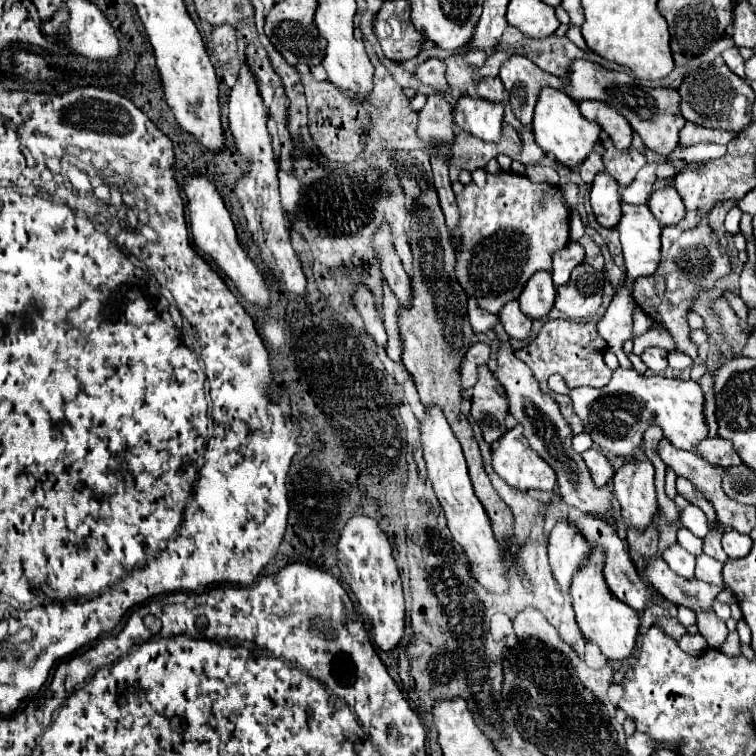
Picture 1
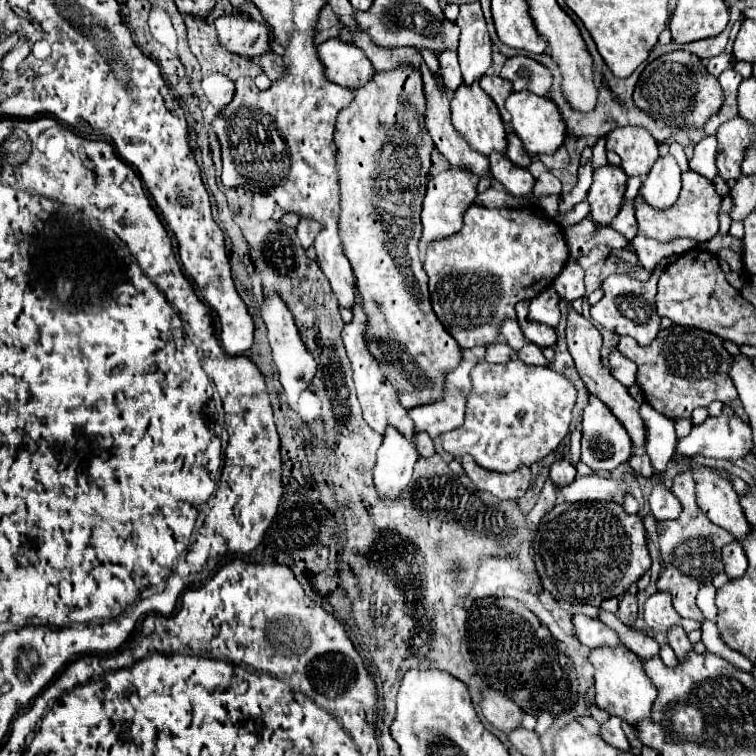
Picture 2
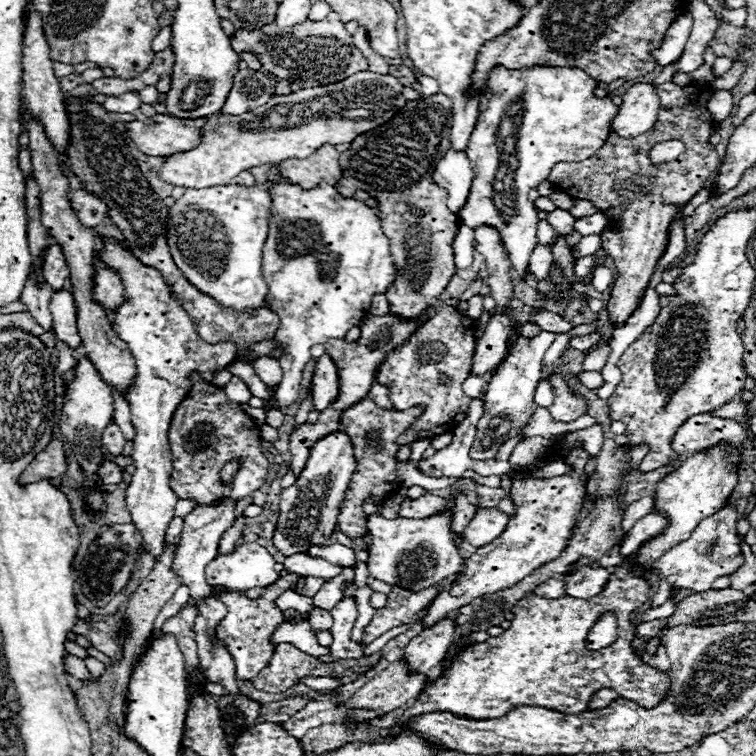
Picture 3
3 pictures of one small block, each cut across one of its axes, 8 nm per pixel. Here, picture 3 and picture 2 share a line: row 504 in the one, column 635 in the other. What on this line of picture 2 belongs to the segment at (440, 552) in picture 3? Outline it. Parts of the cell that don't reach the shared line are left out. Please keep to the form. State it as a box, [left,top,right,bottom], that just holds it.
[610,350,636,384]

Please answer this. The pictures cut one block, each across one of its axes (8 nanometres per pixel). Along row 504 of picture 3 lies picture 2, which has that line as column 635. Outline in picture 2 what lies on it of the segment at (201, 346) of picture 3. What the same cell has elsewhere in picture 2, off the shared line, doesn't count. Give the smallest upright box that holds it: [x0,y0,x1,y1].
[606,126,658,176]

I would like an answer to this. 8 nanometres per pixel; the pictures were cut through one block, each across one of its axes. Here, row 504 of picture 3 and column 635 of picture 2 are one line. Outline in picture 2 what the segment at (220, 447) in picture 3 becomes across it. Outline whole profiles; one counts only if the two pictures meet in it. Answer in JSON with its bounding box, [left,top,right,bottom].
[635,170,720,242]

